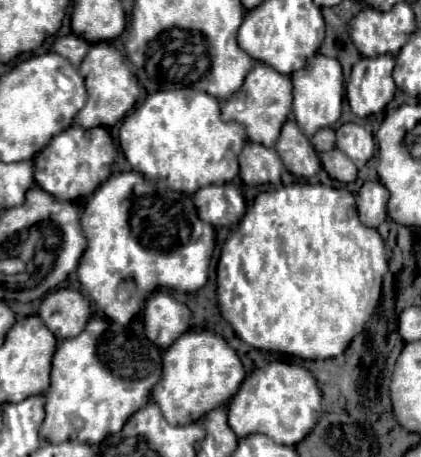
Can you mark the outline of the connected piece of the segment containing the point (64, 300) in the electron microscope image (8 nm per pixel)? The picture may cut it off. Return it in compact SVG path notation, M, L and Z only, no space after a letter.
M59 289L43 299L39 317L53 331L53 335L63 341L77 337L85 329L91 309L83 293L73 289Z

